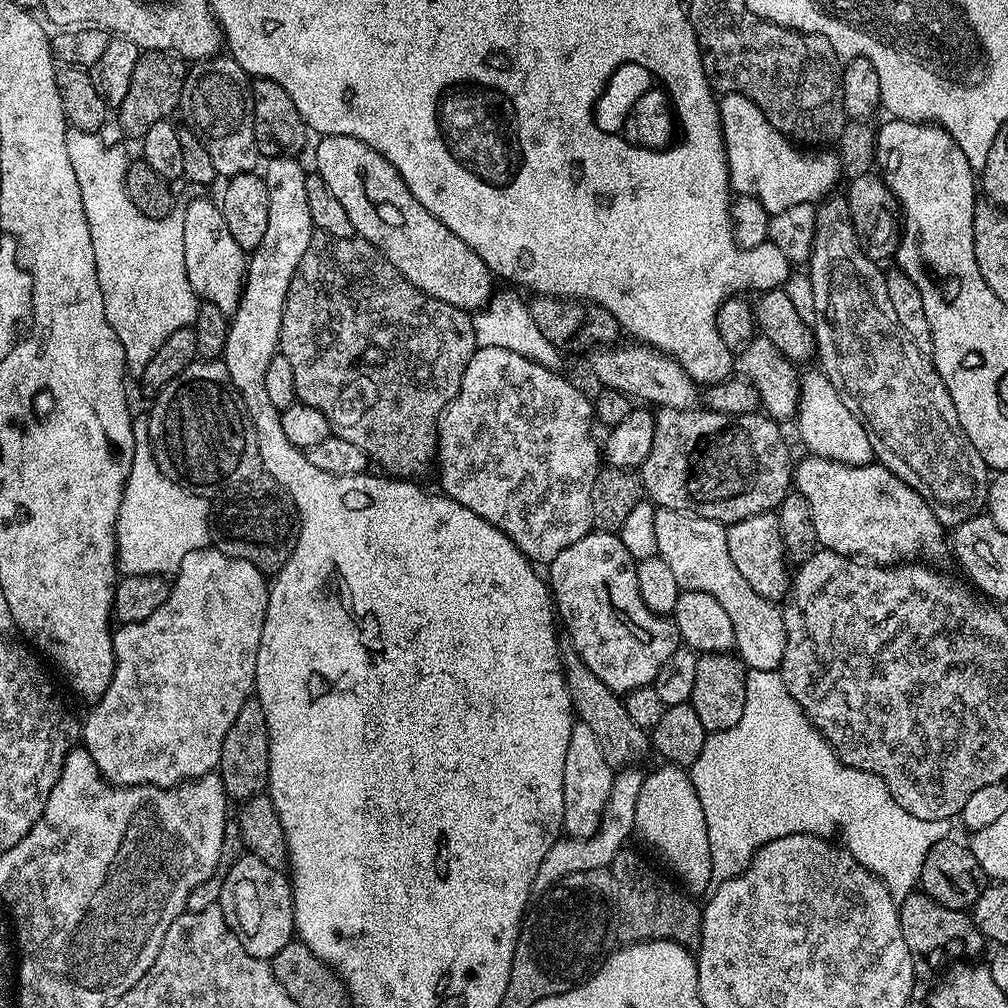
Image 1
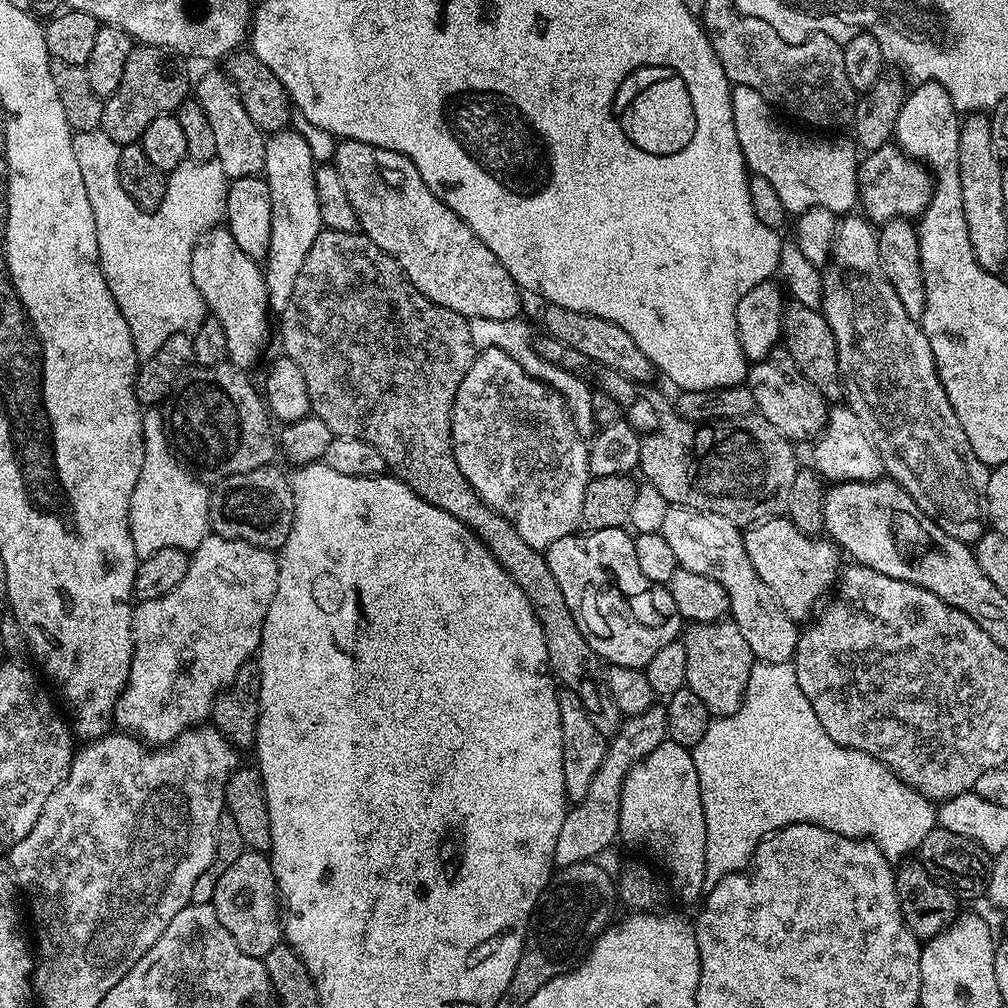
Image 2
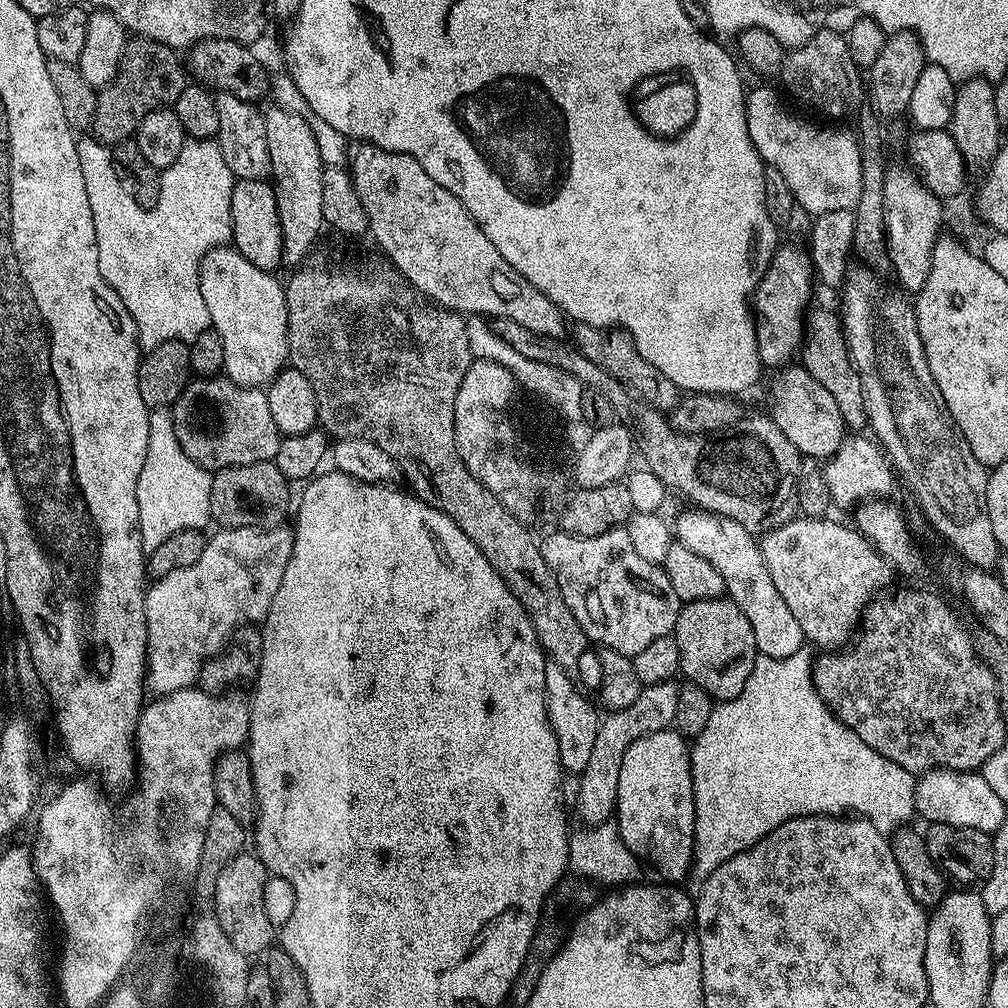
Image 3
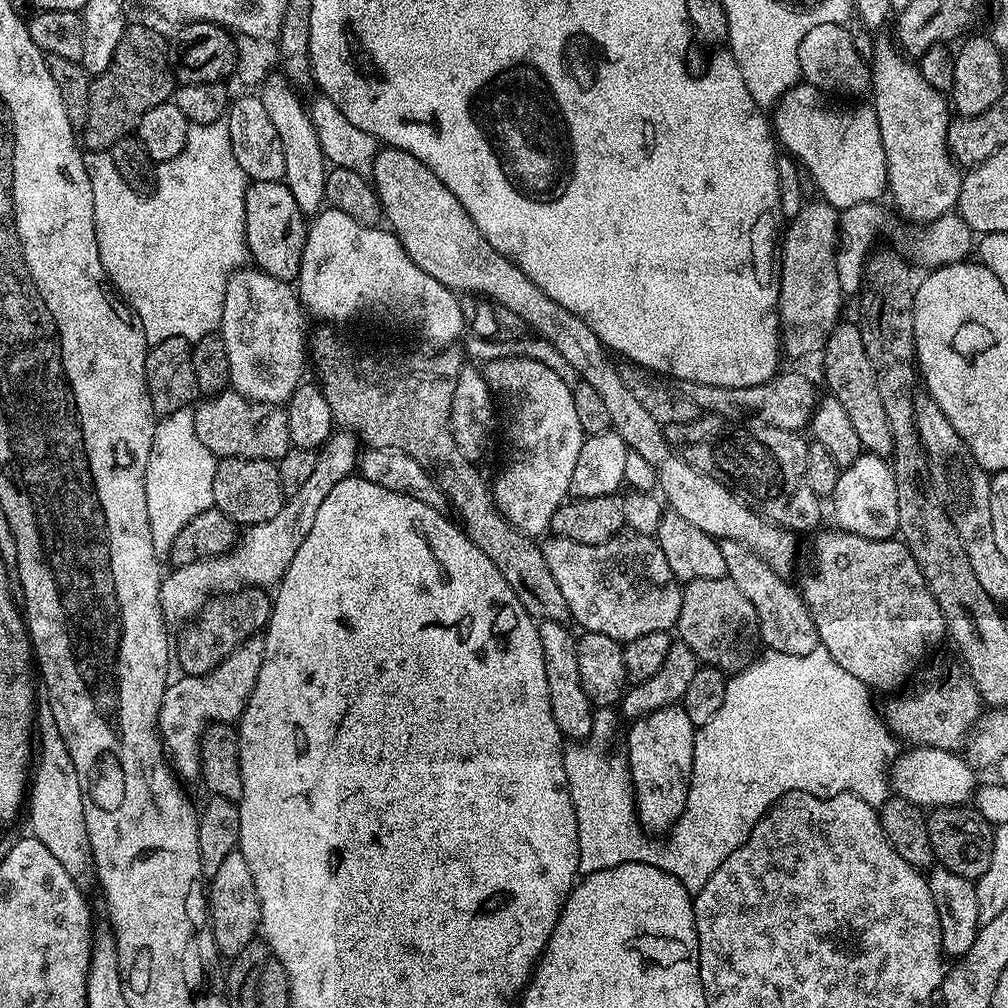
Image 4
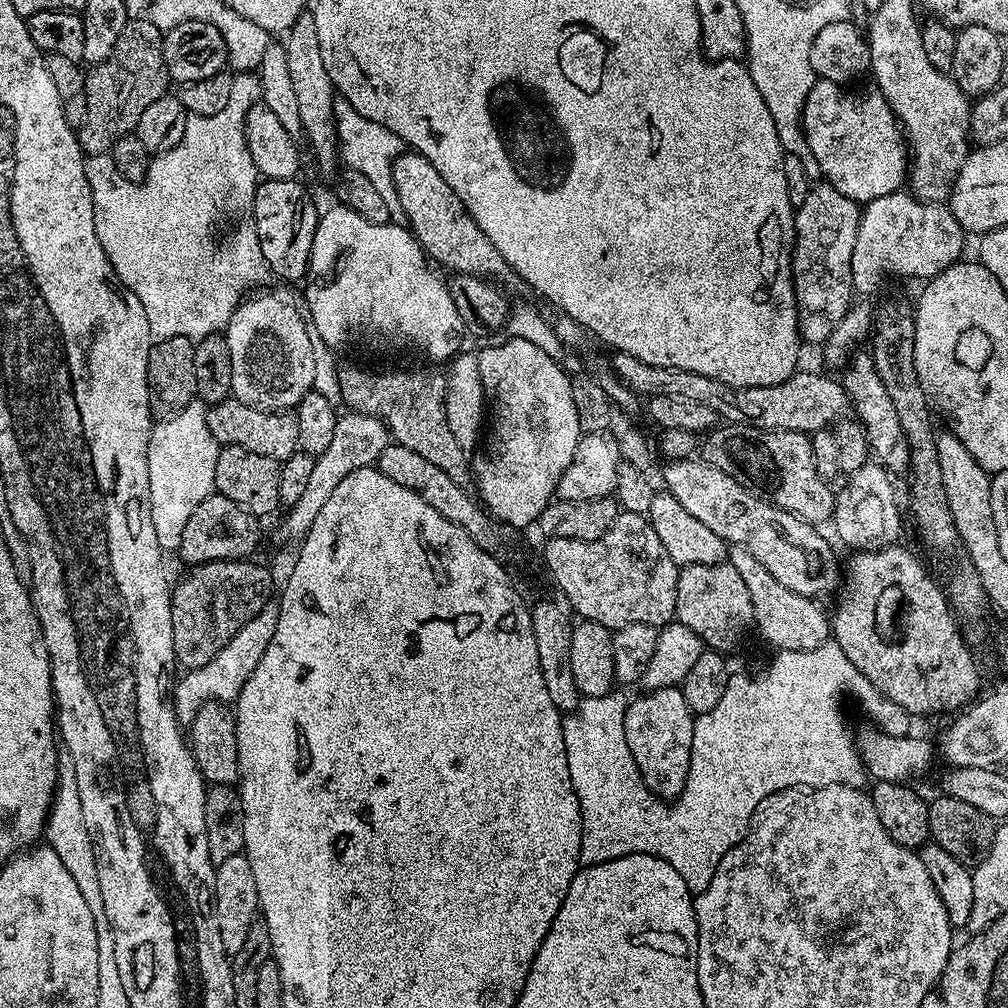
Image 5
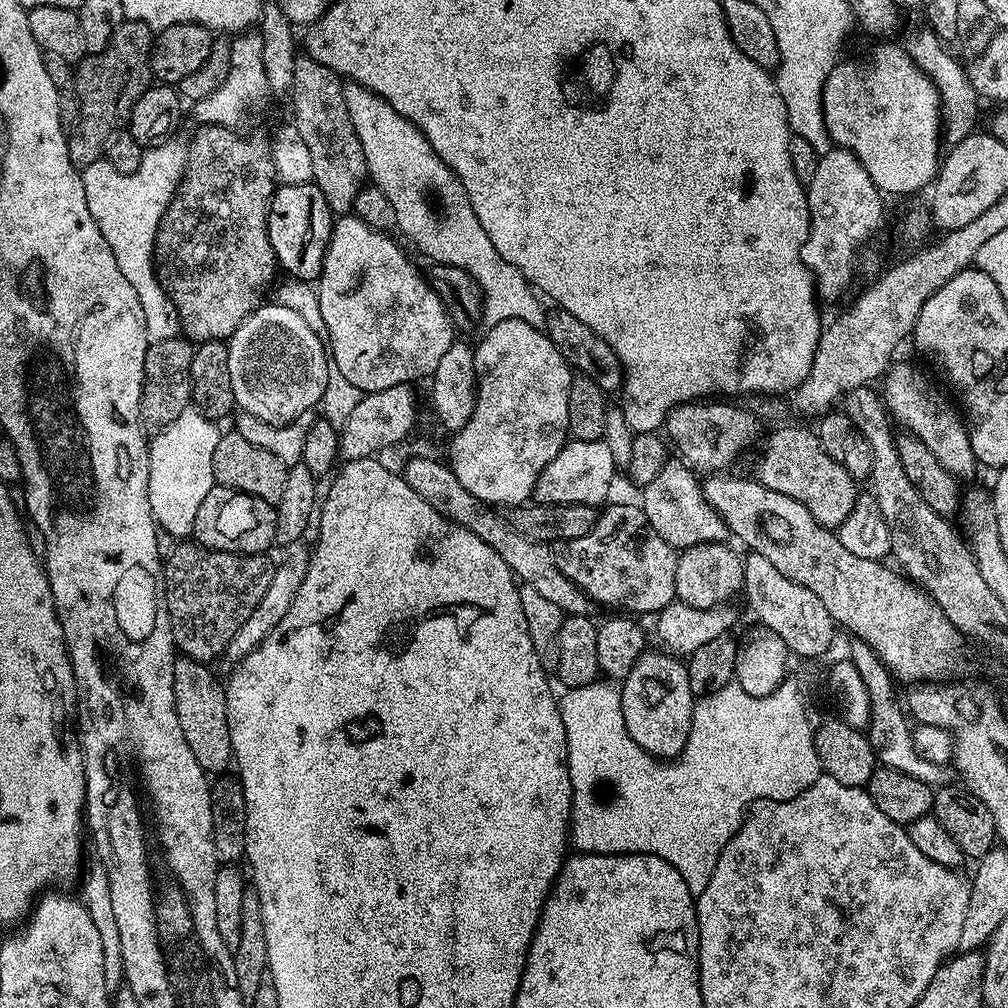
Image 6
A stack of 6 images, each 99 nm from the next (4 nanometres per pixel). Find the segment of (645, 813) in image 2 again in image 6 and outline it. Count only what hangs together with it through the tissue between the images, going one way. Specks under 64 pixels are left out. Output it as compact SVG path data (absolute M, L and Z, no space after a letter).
M645 650L620 684L622 694L622 718L626 718L626 730L642 750L661 762L677 756L684 748L682 732L676 729L676 663L677 657L667 650Z

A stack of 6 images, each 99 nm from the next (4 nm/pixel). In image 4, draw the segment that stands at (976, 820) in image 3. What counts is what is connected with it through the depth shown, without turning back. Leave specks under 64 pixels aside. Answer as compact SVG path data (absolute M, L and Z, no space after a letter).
M909 747L893 761L890 784L901 797L925 810L959 808L973 799L978 788L977 773L963 755L937 748Z

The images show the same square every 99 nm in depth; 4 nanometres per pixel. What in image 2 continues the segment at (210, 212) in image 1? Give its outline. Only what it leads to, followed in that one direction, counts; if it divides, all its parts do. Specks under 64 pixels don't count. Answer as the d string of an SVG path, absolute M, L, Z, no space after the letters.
M217 226L207 233L206 239L197 244L192 252L192 277L194 286L204 299L205 309L222 322L222 330L226 330L226 346L228 347L228 360L238 368L251 369L256 360L256 351L268 340L268 287L264 281L261 265L250 259L242 250L238 250L238 242L229 234L227 227Z

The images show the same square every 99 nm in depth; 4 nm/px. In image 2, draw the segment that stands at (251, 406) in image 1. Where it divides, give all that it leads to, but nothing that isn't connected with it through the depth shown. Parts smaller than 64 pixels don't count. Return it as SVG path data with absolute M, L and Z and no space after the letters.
M276 130L264 142L263 177L270 186L272 230L270 250L262 264L264 281L268 287L268 306L273 313L283 312L294 294L294 282L302 271L302 262L310 254L310 246L322 230L322 214L318 210L316 189L316 159L310 154L306 138L295 130Z

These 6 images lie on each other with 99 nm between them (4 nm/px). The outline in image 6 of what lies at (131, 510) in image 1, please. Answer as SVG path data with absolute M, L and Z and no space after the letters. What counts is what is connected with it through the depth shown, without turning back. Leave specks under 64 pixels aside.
M198 410L178 414L170 426L155 433L148 445L148 493L150 510L157 525L176 538L192 535L194 517L206 494L216 484L214 478L214 446L218 446L222 432L213 421Z

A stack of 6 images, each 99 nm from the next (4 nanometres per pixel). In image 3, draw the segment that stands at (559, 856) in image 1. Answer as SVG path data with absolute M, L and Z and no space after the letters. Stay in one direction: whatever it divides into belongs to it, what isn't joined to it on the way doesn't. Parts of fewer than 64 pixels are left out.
M669 682L641 687L633 705L626 706L621 712L609 711L608 716L603 717L590 762L586 762L586 770L578 774L580 789L576 792L576 812L580 815L581 825L607 824L613 819L618 798L618 774L622 770L622 754L626 754L626 750L630 750L630 746L634 746L638 738L675 725L680 688L674 685L675 683Z

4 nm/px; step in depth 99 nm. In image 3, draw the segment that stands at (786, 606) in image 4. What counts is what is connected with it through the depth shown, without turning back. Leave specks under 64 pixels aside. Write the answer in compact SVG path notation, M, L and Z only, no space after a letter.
M705 510L692 511L682 513L674 521L675 539L694 550L694 554L706 558L706 562L722 574L727 595L740 607L742 614L750 618L757 653L770 658L790 658L790 654L801 651L806 644L802 626L798 626L794 614L790 614L789 607L782 600L778 586L774 586L774 578L770 578L757 537L730 518Z

